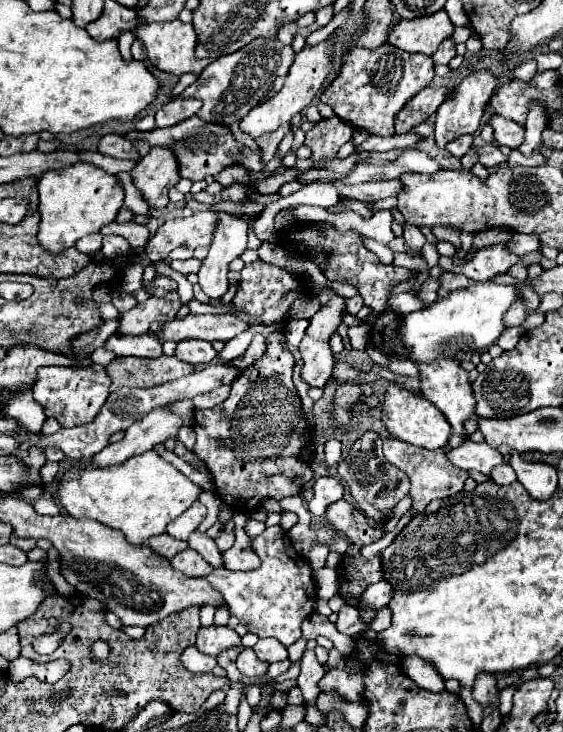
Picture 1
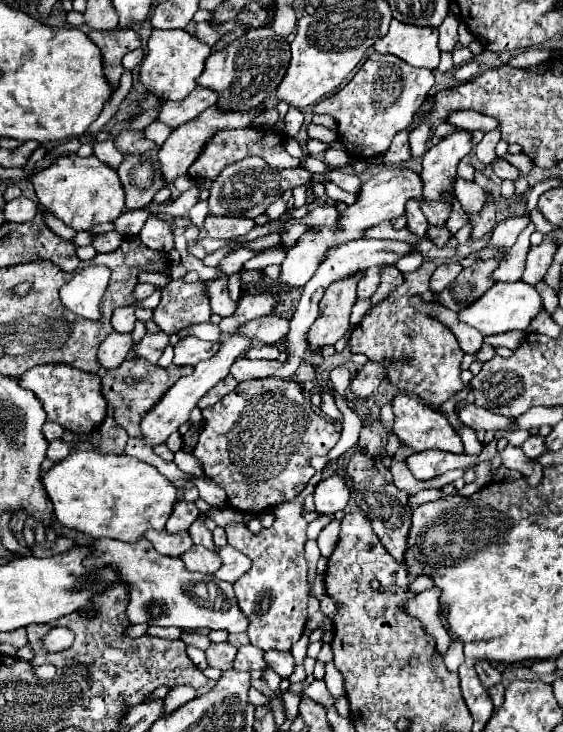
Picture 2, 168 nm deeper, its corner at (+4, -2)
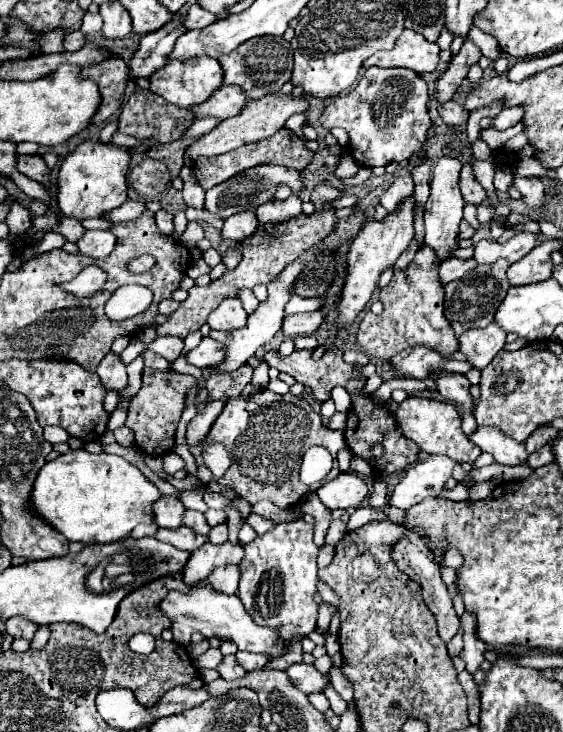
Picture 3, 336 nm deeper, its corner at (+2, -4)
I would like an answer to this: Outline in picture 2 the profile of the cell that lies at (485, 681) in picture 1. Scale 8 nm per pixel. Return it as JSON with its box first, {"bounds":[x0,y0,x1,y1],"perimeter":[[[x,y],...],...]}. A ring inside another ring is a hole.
{"bounds":[476,660,500,688],"perimeter":[[[476,660],[476,672],[484,688],[490,688],[500,682],[500,672],[488,660]]]}

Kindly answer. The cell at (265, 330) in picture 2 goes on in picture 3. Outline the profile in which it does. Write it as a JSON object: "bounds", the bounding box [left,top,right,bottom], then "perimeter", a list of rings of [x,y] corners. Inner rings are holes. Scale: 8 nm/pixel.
{"bounds":[282,312,322,336],"perimeter":[[[304,312],[304,314],[290,314],[282,320],[284,336],[308,336],[312,334],[322,322],[322,312]]]}

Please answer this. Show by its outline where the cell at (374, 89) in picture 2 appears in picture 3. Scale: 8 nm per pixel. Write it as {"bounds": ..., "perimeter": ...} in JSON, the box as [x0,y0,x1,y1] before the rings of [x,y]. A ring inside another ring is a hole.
{"bounds":[320,66,430,166],"perimeter":[[[372,66],[366,70],[366,74],[360,78],[358,86],[350,92],[338,96],[332,100],[330,106],[324,108],[320,114],[320,124],[330,130],[332,126],[340,126],[350,136],[350,154],[360,166],[386,166],[390,162],[404,162],[412,152],[420,148],[420,142],[424,140],[424,134],[430,126],[428,116],[428,86],[422,80],[418,72],[406,70],[406,68],[380,68]]]}

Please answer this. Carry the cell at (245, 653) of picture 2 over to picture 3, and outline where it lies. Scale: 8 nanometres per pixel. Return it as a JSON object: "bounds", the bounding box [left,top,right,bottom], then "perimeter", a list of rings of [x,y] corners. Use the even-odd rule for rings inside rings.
{"bounds":[236,652,268,670],"perimeter":[[[236,652],[236,658],[238,658],[238,664],[244,668],[244,670],[256,670],[256,668],[264,668],[266,662],[268,662],[268,656],[264,654],[254,654],[254,652]]]}

